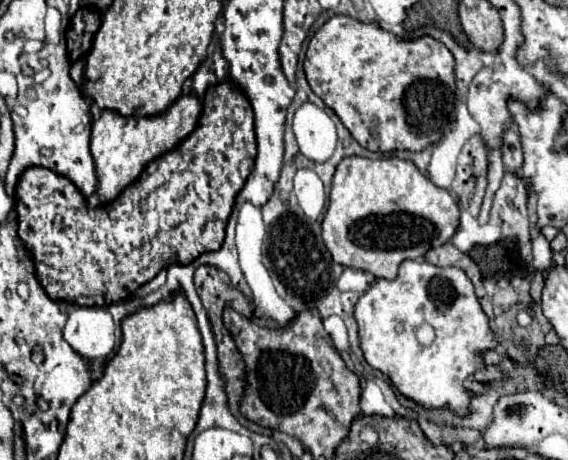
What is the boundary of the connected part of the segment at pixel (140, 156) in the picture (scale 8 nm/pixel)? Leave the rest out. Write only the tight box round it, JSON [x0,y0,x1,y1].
[90,94,200,204]

